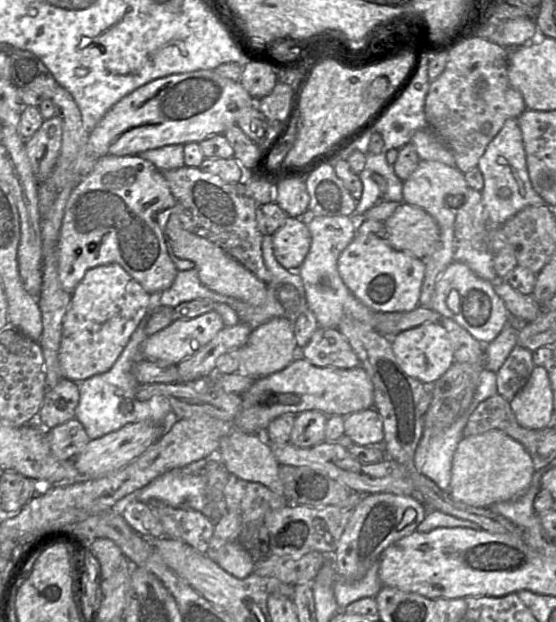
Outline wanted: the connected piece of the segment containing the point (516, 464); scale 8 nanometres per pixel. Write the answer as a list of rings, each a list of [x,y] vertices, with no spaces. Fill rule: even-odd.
[[[490,430],[465,437],[458,444],[448,492],[456,501],[489,508],[522,495],[530,486],[534,472],[532,457],[521,443],[500,430]]]

